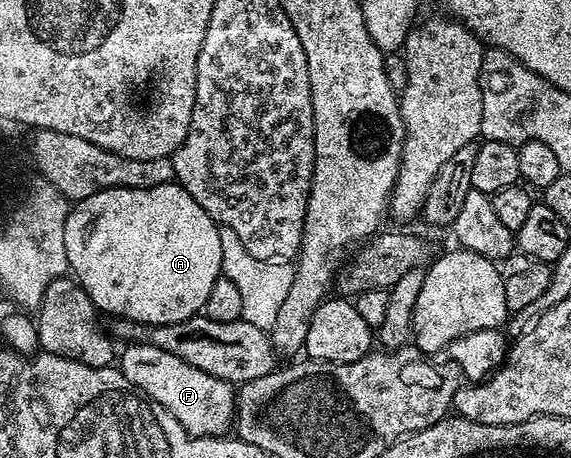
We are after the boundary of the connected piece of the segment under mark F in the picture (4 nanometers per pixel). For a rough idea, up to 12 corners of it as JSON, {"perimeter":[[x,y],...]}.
{"perimeter":[[151,344],[118,369],[194,438],[222,438],[236,390]]}

